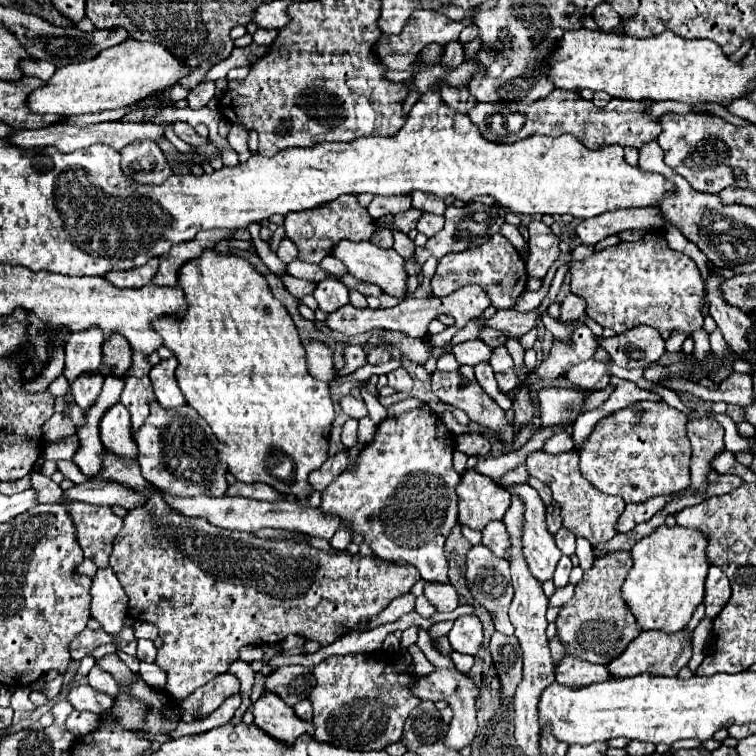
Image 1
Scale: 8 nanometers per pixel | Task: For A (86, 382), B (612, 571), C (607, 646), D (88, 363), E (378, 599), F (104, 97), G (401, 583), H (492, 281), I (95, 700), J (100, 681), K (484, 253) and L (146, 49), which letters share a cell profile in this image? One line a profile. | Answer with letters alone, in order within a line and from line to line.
A
B C
D
E G
F L
H K
I
J

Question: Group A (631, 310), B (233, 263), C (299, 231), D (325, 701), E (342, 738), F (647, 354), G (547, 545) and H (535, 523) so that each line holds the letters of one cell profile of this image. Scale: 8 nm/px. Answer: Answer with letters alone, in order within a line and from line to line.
A
B
C
D E
F
G H

